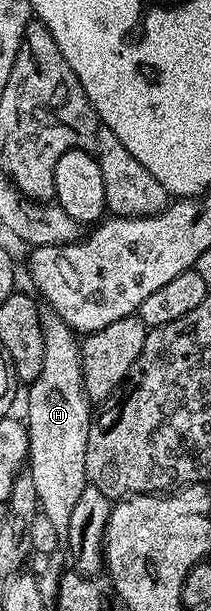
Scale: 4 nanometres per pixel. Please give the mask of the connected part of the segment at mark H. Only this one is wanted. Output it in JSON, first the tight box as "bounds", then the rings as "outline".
{"bounds":[26,312,92,532],"outline":[[[53,312],[39,313],[44,336],[44,364],[40,376],[29,383],[26,394],[26,431],[30,437],[28,472],[36,484],[40,513],[52,520],[60,532],[68,528],[68,516],[80,500],[80,492],[88,485],[86,453],[88,428],[92,421],[91,399],[86,396],[82,379],[82,351],[75,331]]]}

